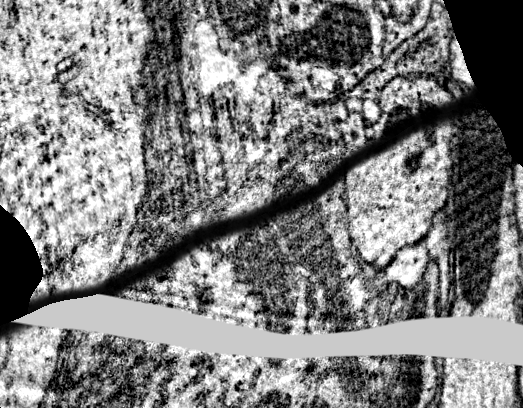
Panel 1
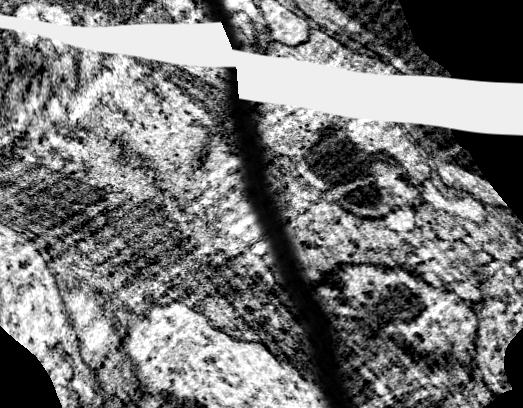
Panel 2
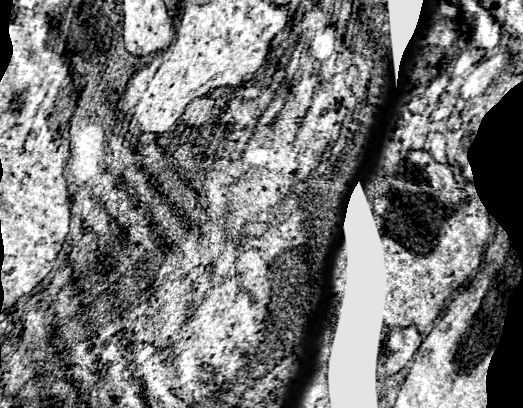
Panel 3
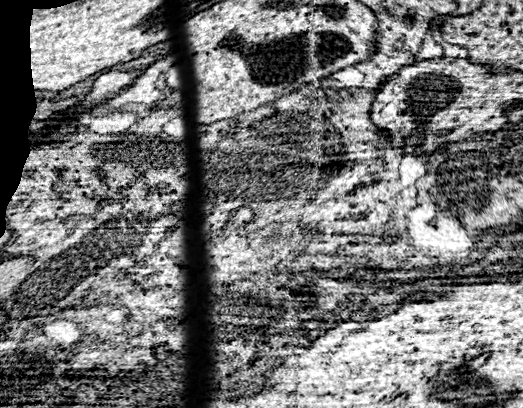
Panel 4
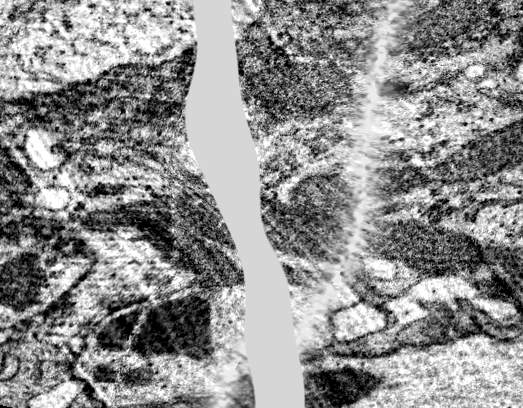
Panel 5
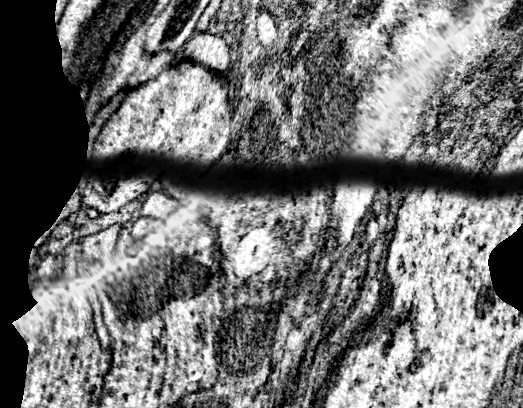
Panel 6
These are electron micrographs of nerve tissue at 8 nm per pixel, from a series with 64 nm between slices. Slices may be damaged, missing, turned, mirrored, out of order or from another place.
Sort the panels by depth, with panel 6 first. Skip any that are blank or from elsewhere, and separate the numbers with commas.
6, 1, 4, 5, 2, 3

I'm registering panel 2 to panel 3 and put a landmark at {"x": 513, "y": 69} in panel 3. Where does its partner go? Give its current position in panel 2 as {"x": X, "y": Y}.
{"x": 498, "y": 265}

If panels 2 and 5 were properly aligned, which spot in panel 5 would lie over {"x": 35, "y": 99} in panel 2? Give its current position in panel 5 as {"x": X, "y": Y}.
{"x": 491, "y": 62}

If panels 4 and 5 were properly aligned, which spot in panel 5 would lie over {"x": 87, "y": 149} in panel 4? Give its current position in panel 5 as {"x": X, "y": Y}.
{"x": 479, "y": 256}

